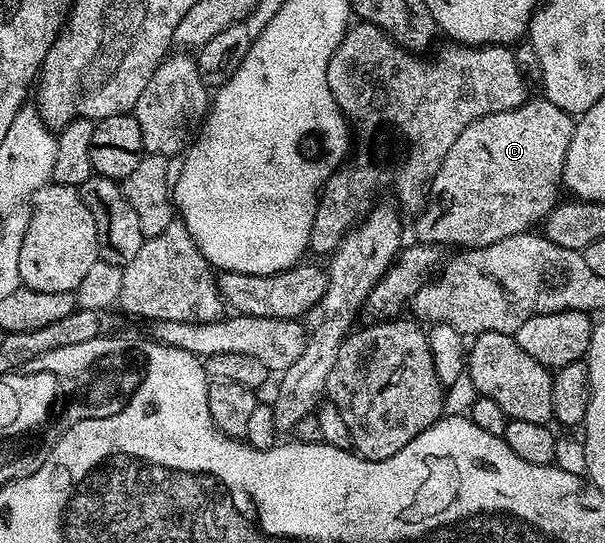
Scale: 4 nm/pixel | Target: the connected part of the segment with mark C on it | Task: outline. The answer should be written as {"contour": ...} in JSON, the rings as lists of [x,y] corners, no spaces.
{"contour":[[[529,98],[521,106],[517,106],[513,110],[505,110],[497,114],[489,114],[483,116],[479,120],[475,120],[469,126],[465,126],[465,130],[461,130],[461,134],[457,138],[457,142],[453,142],[453,146],[449,146],[449,152],[445,154],[439,167],[434,169],[433,175],[429,181],[429,192],[435,197],[426,201],[425,207],[414,217],[415,220],[415,237],[416,241],[429,244],[432,246],[444,246],[443,244],[456,244],[459,250],[468,250],[471,248],[484,248],[493,242],[501,242],[501,238],[509,238],[516,236],[522,232],[534,229],[536,225],[547,219],[547,215],[551,213],[552,208],[560,203],[561,185],[563,182],[563,156],[567,153],[569,142],[573,138],[573,130],[575,129],[575,120],[565,111],[561,110],[561,106],[553,106],[553,102],[549,102],[546,98]]]}

